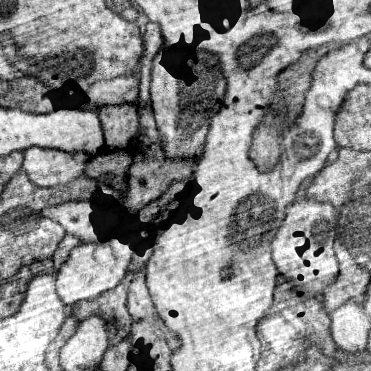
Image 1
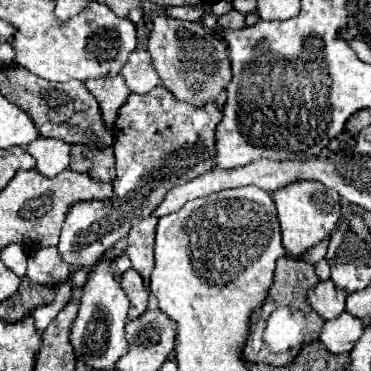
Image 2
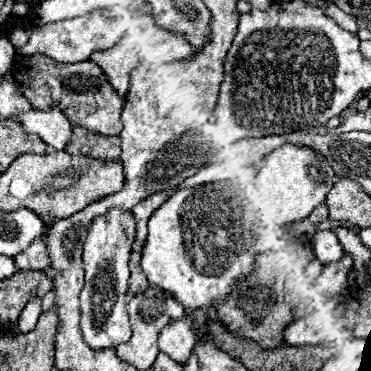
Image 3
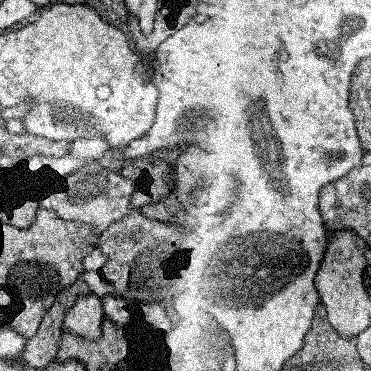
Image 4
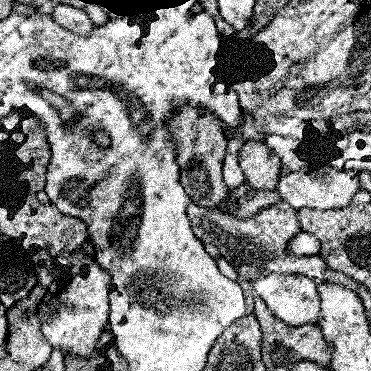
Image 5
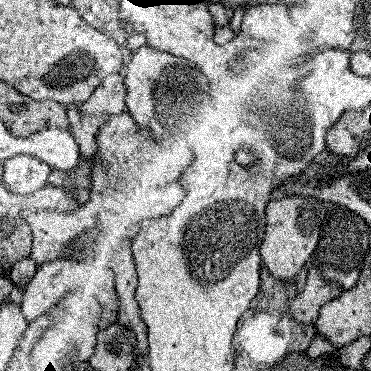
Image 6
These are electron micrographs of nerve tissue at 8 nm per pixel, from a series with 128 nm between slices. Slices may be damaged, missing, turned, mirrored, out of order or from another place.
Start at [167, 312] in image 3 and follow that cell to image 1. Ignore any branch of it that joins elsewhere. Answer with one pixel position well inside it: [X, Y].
[116, 361]

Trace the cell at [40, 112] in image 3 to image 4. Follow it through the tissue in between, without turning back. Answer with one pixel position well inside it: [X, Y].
[98, 196]

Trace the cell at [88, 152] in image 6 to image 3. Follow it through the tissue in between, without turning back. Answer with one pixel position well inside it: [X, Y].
[117, 63]

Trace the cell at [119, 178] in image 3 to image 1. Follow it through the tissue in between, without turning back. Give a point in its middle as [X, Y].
[11, 233]

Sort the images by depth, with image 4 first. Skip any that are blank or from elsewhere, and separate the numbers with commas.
4, 5, 1, 6, 2, 3

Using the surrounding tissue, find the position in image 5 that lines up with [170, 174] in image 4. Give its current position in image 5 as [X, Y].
[231, 171]

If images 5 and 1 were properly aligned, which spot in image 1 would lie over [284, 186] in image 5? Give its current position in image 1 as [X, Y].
[94, 160]

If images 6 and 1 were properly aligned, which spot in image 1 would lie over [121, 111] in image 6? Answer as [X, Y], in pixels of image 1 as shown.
[145, 93]

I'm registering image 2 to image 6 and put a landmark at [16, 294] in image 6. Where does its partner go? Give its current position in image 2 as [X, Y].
[48, 281]

